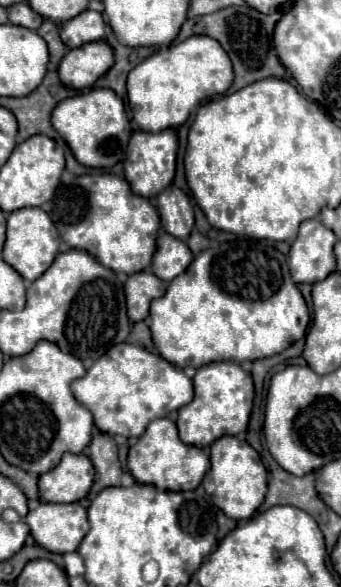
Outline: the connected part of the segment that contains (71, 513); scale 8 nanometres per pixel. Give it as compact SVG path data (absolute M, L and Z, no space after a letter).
M40 503L24 521L28 523L34 541L50 553L76 551L88 533L86 509L80 503Z

